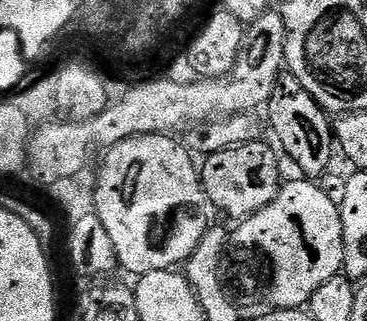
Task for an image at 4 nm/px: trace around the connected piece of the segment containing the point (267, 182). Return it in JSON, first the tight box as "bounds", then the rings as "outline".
{"bounds":[201,139,281,219],"outline":[[[252,139],[246,141],[243,145],[231,145],[228,149],[218,149],[215,153],[206,154],[205,160],[201,165],[201,180],[203,182],[203,190],[207,196],[210,208],[212,210],[220,209],[227,217],[235,217],[234,219],[242,219],[251,217],[261,207],[265,207],[273,201],[279,194],[279,186],[281,178],[279,178],[279,157],[274,144],[266,145],[260,139]]]}

